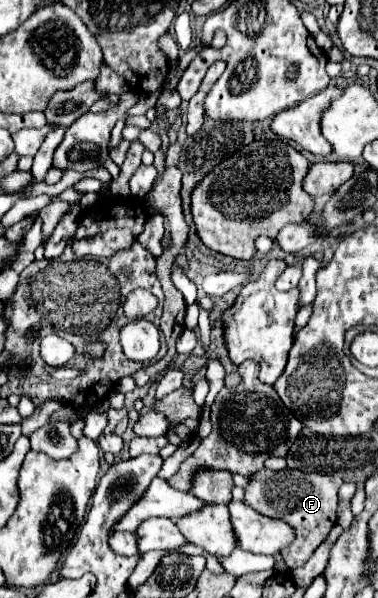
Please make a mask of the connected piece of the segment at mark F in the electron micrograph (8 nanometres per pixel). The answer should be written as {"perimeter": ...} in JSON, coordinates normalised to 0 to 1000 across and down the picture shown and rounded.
{"perimeter":[[[696,784],[659,801],[659,811],[648,818],[648,841],[701,865],[754,871],[780,888],[770,915],[754,915],[743,921],[765,952],[802,948],[828,921],[860,905],[876,881],[892,875],[892,821],[902,808],[907,804],[897,794],[802,791],[791,784],[749,784],[738,791]]]}

